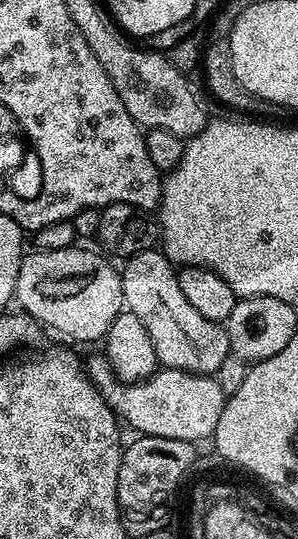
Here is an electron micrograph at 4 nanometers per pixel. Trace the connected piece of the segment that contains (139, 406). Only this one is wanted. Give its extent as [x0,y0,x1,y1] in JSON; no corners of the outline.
[88,354,224,441]

